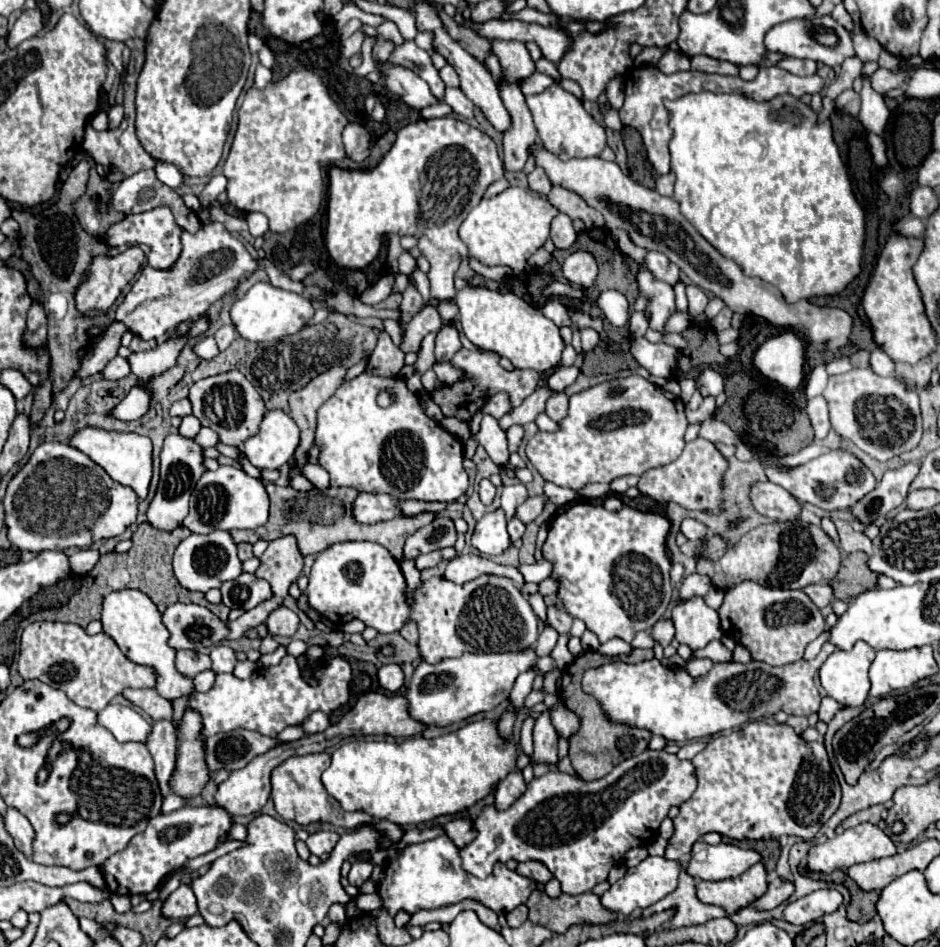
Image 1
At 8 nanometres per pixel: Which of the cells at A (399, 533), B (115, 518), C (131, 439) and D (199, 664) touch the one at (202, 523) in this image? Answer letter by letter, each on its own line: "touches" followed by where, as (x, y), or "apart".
A: touches (268, 512)
B: apart
C: apart
D: apart

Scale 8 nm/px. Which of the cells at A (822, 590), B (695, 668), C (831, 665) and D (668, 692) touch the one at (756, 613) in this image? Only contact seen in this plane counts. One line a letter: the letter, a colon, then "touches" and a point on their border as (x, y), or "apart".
A: touches (811, 600)
B: apart
C: apart
D: touches (777, 665)

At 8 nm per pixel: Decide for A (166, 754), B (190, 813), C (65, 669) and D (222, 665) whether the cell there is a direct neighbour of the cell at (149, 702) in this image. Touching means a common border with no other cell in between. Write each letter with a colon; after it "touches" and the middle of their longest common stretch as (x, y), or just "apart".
A: touches (161, 719)
B: apart
C: touches (136, 687)
D: apart

